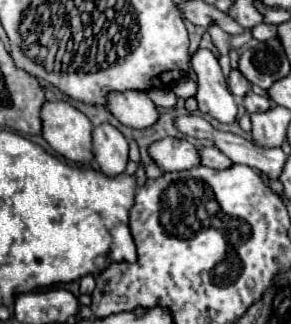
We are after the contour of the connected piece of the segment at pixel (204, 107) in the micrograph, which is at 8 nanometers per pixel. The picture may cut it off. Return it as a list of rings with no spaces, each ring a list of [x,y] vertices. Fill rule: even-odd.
[[[199,49],[191,59],[191,67],[197,75],[195,99],[199,103],[199,111],[215,117],[219,123],[225,125],[235,123],[237,103],[225,83],[217,57],[207,49]]]

